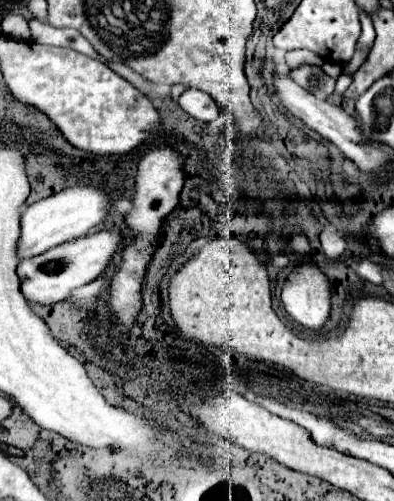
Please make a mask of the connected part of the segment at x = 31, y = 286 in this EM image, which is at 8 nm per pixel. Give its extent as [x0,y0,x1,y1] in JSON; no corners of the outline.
[19,231,121,305]

